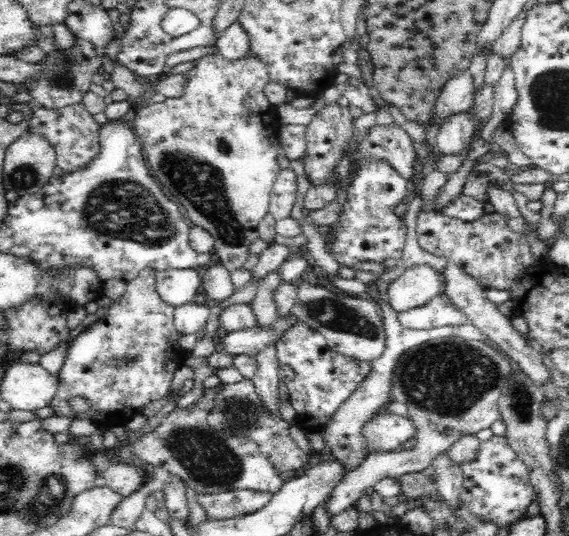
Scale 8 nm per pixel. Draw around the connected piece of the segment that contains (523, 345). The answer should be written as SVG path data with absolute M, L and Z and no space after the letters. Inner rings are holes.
M448 263L443 275L446 282L444 292L448 296L448 300L470 318L471 324L476 326L480 331L483 331L492 343L496 343L500 353L516 361L520 369L526 372L526 375L530 377L535 385L541 387L544 383L548 383L551 379L551 374L548 367L542 362L542 354L540 354L540 351L534 350L526 342L526 338L512 326L511 318L500 313L497 305L488 299L488 289L480 285L467 273L464 273L464 270L456 264Z

